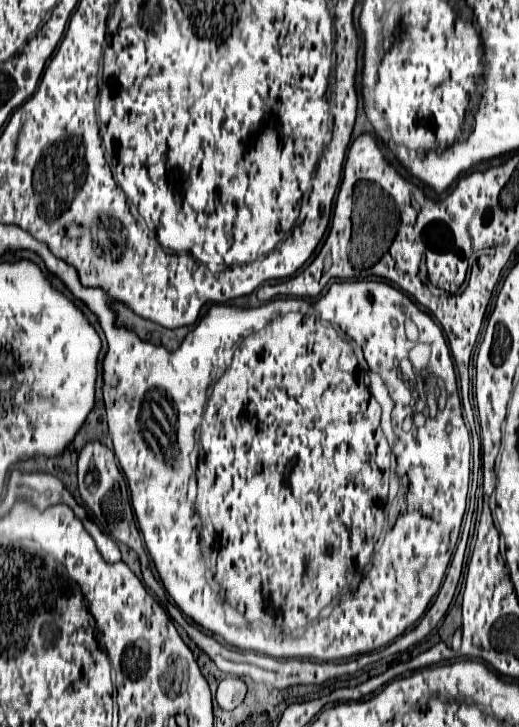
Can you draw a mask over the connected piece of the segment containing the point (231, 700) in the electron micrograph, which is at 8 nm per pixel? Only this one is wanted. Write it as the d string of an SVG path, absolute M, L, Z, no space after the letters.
M227 677L219 683L217 687L217 693L215 693L215 701L221 709L225 711L231 711L235 709L243 699L245 699L245 683L243 679L237 679L237 677Z

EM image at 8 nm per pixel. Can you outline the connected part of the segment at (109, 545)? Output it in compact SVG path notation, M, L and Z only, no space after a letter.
M85 523L85 527L87 527L87 531L91 533L93 541L97 543L97 549L99 549L101 557L103 557L107 563L117 563L117 561L121 561L121 551L119 551L119 547L117 547L117 543L115 543L113 539L109 539L107 535L103 535L95 523L91 523L91 525Z

